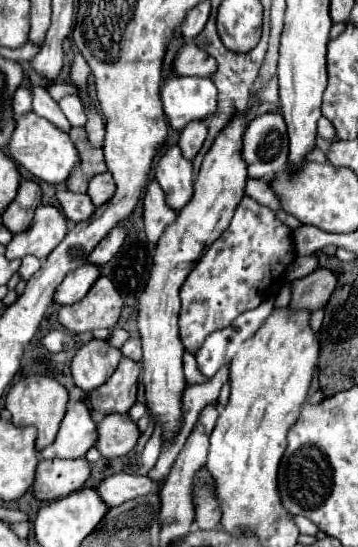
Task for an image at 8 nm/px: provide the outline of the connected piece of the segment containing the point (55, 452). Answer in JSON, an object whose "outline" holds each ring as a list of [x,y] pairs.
{"outline":[[[78,401],[70,403],[66,417],[60,425],[56,441],[42,449],[40,459],[78,459],[88,453],[88,449],[96,443],[96,425],[90,417],[88,407]]]}

